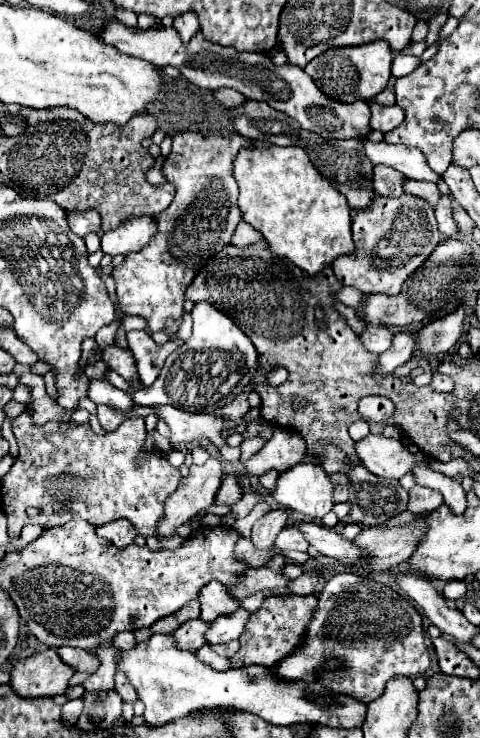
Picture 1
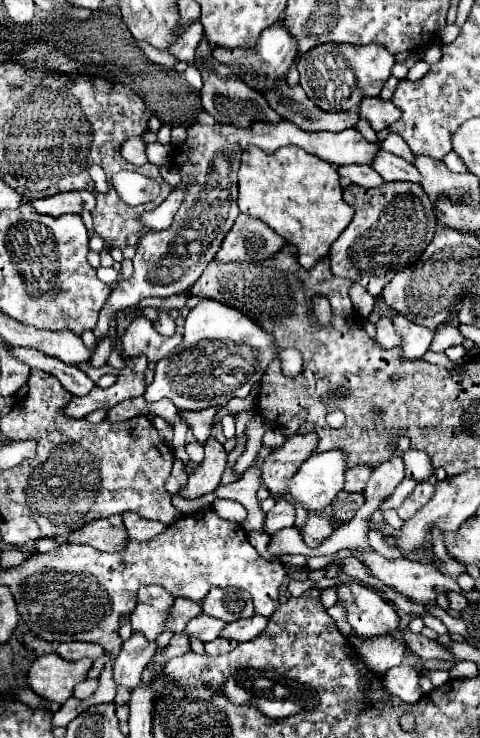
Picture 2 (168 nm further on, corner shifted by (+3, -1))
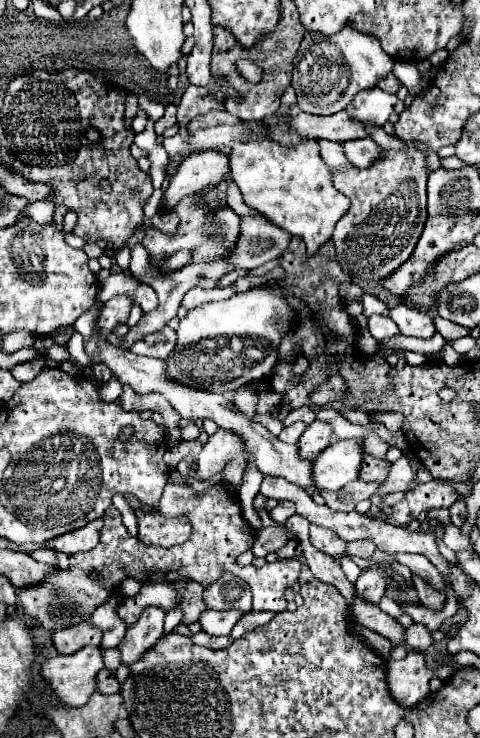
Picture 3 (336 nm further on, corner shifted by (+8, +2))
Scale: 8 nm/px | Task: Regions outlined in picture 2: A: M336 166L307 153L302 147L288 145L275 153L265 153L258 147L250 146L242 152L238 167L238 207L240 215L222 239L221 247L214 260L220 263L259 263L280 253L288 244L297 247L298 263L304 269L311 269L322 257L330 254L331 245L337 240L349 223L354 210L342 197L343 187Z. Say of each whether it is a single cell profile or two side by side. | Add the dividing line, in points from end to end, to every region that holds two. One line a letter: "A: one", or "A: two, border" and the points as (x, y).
A: two, border (240, 213), (245, 212), (264, 221), (288, 243)

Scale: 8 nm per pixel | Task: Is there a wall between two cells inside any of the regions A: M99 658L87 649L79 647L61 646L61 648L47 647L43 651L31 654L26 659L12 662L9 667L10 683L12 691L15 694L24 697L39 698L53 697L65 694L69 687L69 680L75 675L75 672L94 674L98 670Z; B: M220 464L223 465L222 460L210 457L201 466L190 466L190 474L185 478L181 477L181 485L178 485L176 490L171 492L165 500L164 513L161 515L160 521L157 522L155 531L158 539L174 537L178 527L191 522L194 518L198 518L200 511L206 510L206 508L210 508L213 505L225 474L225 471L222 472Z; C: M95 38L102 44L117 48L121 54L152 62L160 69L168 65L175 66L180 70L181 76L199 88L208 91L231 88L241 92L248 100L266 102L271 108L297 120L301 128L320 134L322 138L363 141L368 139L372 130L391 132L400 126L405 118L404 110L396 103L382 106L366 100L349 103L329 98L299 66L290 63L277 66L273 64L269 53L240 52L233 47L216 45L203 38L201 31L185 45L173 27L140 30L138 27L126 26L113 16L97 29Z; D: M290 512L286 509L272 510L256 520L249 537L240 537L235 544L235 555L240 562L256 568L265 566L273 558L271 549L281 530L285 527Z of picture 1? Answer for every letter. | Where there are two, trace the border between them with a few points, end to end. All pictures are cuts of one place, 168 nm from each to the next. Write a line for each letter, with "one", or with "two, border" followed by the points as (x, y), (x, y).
A: two, border (57, 649), (57, 655), (75, 671)
B: one
C: two, border (369, 101), (369, 123), (373, 129)
D: two, border (249, 537), (258, 549), (270, 550)

